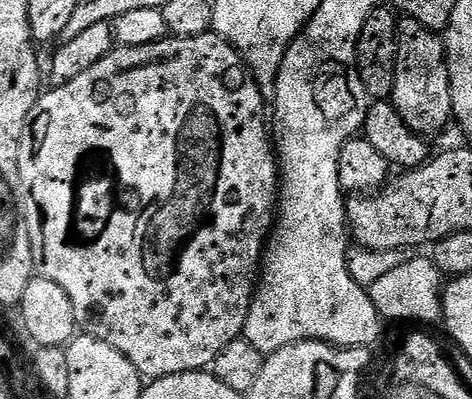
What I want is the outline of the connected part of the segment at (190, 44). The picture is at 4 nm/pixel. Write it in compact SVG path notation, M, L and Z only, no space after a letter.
M210 31L198 37L174 37L170 36L163 41L156 41L143 47L117 47L112 53L108 53L95 67L83 71L83 75L75 75L75 79L58 84L57 89L42 92L37 99L35 116L31 121L31 137L33 133L33 158L28 158L24 166L25 187L29 191L29 207L31 212L31 235L35 239L36 248L39 250L39 273L40 276L51 279L67 291L71 299L71 305L75 307L75 317L78 326L88 336L99 339L103 343L111 343L115 351L127 355L131 363L137 368L137 372L145 379L156 379L159 377L170 377L180 373L195 373L205 371L212 366L213 361L227 347L227 343L238 340L244 334L245 324L249 308L253 302L259 284L259 270L263 264L263 254L266 244L275 228L275 214L279 209L279 158L275 152L274 142L271 140L271 129L265 126L265 97L260 85L253 80L246 64L241 60L240 53L231 42L218 37Z

